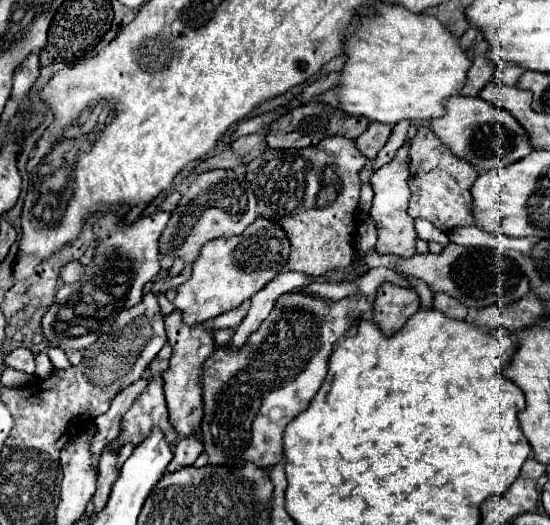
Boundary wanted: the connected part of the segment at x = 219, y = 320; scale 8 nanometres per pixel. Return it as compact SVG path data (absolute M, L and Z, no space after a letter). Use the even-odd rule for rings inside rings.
M240 305L240 307L236 307L234 311L228 311L228 313L222 313L222 315L218 315L212 323L210 323L210 327L216 331L216 329L222 329L222 327L238 327L240 323L242 323L242 319L244 319L244 315L248 313L248 305Z

